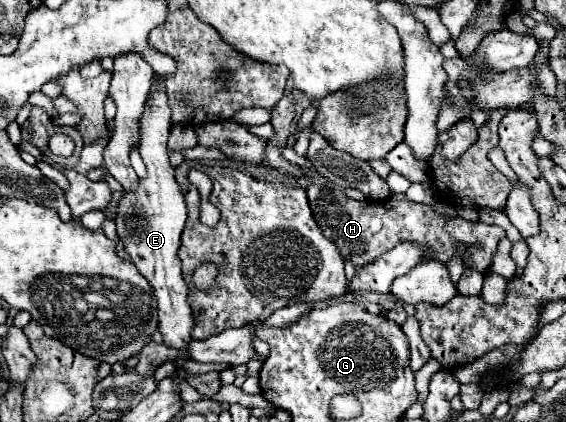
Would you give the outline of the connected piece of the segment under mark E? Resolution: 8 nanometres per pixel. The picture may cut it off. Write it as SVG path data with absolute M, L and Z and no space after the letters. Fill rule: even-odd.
M156 83L154 89L154 107L146 107L140 119L140 155L146 165L146 177L138 179L138 191L122 193L116 205L116 235L122 241L124 251L136 265L136 269L150 281L158 299L158 321L164 343L174 349L186 347L192 339L194 315L188 305L188 287L180 273L180 235L186 225L186 203L182 189L176 183L174 169L168 159L168 131L170 123L170 107L166 107L166 91L162 91L162 83Z

